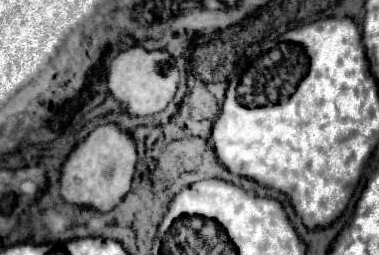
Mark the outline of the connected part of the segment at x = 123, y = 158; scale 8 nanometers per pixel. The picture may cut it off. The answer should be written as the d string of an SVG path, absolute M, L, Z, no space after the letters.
M117 124L97 126L83 142L75 146L61 170L61 196L79 206L91 206L99 212L109 212L117 206L131 188L131 178L137 164L137 146L129 132Z

